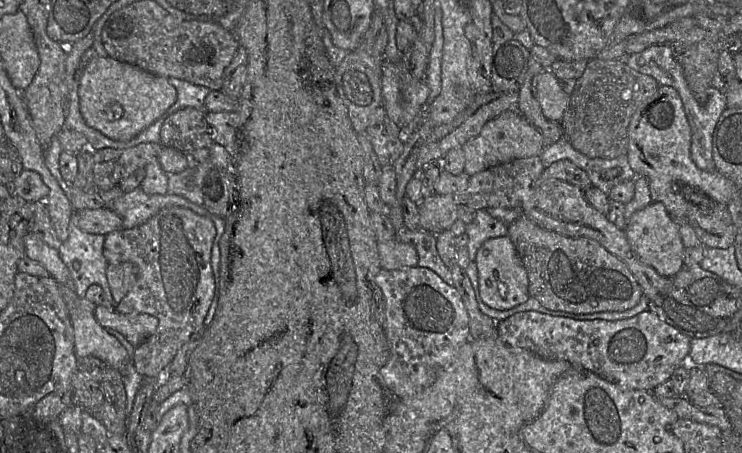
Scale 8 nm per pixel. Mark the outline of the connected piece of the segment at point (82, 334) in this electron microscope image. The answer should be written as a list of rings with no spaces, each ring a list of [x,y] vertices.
[[[83,298],[79,309],[70,310],[75,355],[94,356],[121,374],[131,358],[126,348],[96,321],[94,307]]]

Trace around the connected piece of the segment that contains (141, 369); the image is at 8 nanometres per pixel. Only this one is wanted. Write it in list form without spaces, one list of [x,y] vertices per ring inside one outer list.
[[[169,206],[145,223],[130,229],[119,229],[105,236],[103,256],[108,264],[131,262],[138,267],[136,281],[130,291],[114,306],[123,315],[147,314],[157,318],[155,332],[134,347],[132,362],[137,373],[145,379],[159,380],[174,356],[192,334],[203,331],[203,321],[213,299],[214,279],[210,264],[211,247],[216,230],[213,222],[190,210]]]

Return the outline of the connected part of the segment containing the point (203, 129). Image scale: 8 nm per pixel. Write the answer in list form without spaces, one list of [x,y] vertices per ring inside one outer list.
[[[186,107],[171,114],[163,123],[159,143],[186,155],[197,149],[208,149],[213,139],[206,113],[204,109]]]

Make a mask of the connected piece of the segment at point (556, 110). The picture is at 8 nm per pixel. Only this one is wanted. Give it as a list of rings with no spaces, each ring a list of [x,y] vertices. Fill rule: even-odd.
[[[543,71],[538,77],[536,91],[544,117],[560,124],[569,108],[569,96],[560,88],[559,80],[550,71]]]

